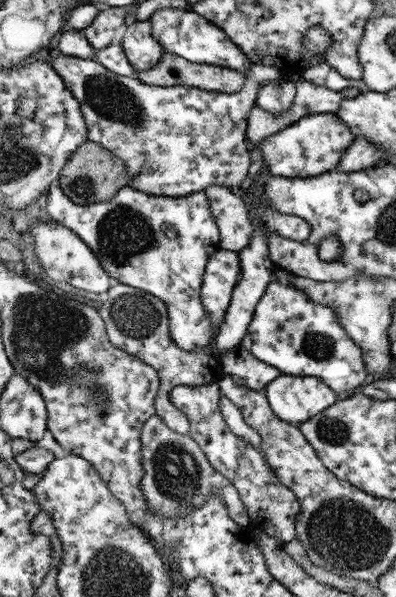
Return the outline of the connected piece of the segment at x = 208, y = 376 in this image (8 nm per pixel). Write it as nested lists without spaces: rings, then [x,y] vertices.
[[[115,284],[107,301],[99,307],[100,318],[105,319],[104,327],[109,327],[109,339],[117,343],[117,348],[144,360],[149,367],[159,373],[160,385],[156,391],[156,414],[163,419],[171,431],[187,433],[190,430],[188,418],[171,402],[171,391],[177,386],[198,386],[216,382],[221,377],[219,353],[213,343],[199,351],[183,351],[172,342],[171,329],[168,327],[168,309],[156,296],[127,284]]]

